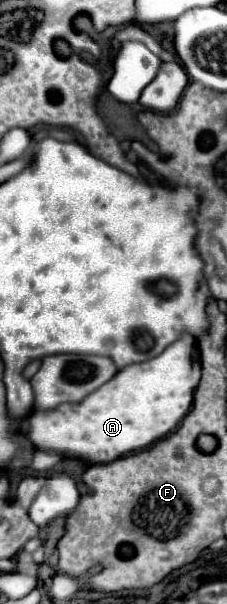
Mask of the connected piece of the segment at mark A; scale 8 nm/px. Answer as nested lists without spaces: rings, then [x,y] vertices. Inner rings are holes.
[[[186,333],[180,335],[180,339],[176,339],[172,345],[168,345],[158,357],[144,363],[128,365],[122,371],[118,371],[116,377],[110,379],[110,383],[104,383],[98,391],[82,399],[82,403],[60,405],[58,411],[50,411],[50,415],[46,415],[46,412],[33,412],[29,419],[28,438],[36,447],[64,451],[68,457],[78,457],[90,463],[114,461],[124,453],[152,445],[154,441],[166,437],[172,429],[176,429],[192,405],[192,395],[198,381],[200,351],[196,339],[190,333]]]

